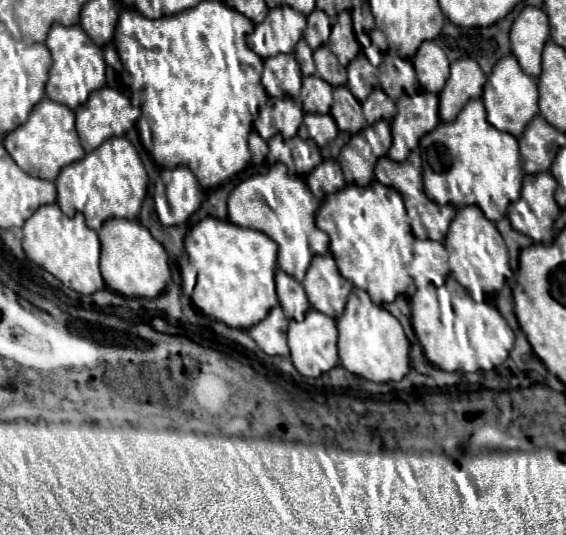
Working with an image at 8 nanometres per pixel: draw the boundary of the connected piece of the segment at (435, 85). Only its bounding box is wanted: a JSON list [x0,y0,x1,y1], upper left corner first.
[412,41,448,93]

